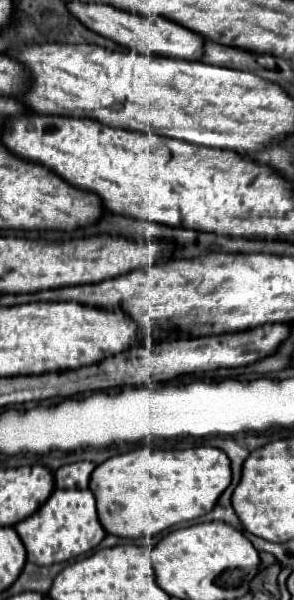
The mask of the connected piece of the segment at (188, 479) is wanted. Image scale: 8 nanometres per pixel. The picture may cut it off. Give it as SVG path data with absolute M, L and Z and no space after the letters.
M145 445L109 457L93 471L89 489L97 499L103 529L117 537L153 537L163 529L209 513L231 483L229 457L215 447L158 449Z

